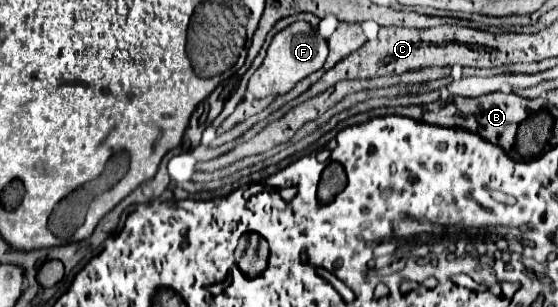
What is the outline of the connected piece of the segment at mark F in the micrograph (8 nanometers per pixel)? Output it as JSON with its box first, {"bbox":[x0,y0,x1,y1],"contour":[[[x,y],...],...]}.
{"bbox":[247,21,329,99],"contour":[[[297,21],[297,23],[289,25],[287,29],[279,31],[273,37],[273,41],[271,41],[271,45],[267,49],[265,61],[261,63],[261,67],[249,79],[247,91],[255,99],[263,99],[263,97],[269,97],[269,95],[273,95],[273,97],[283,95],[283,93],[291,91],[301,79],[305,79],[307,75],[321,69],[325,59],[327,59],[327,53],[329,53],[327,41],[321,39],[309,23]]]}

